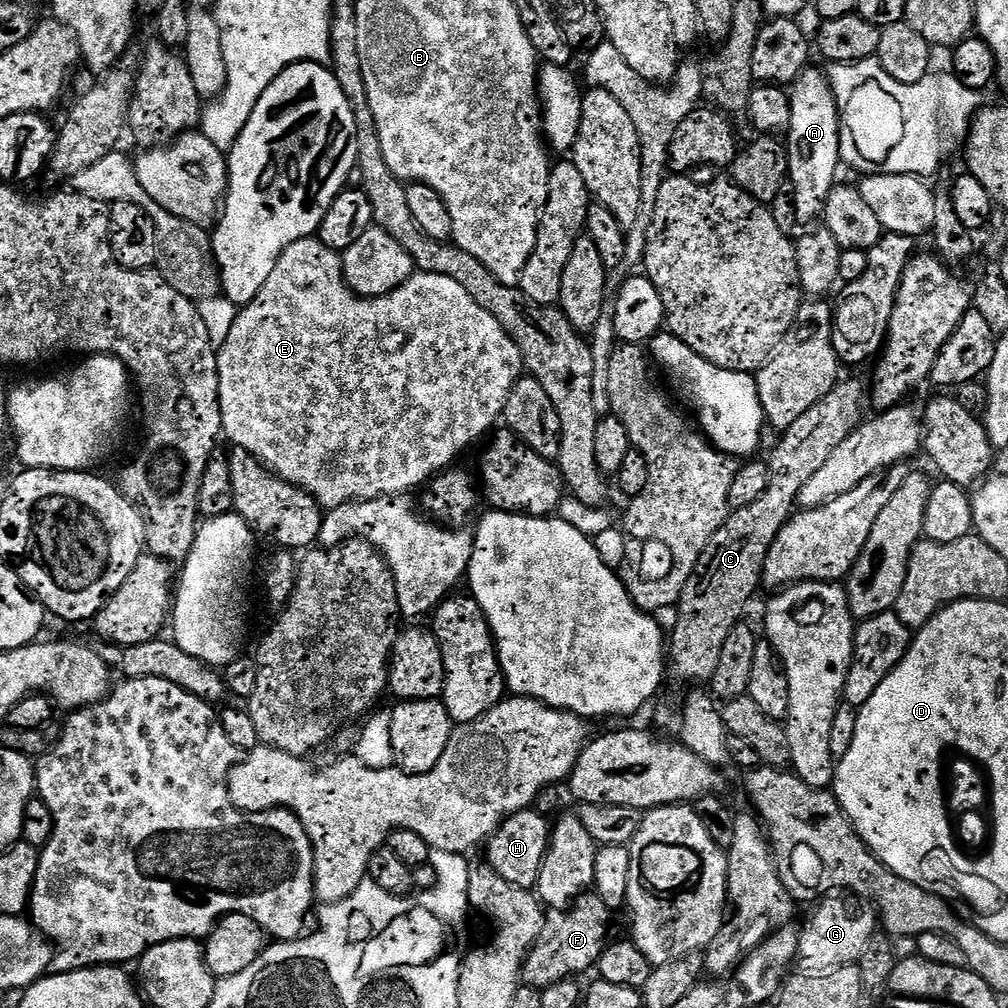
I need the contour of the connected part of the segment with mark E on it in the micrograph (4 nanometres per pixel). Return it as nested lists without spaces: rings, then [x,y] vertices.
[[[309,238],[294,242],[294,246],[290,246],[280,255],[278,266],[274,266],[270,278],[266,278],[266,286],[262,286],[262,290],[258,290],[256,297],[237,311],[234,318],[234,326],[230,326],[230,335],[226,337],[226,342],[218,345],[216,373],[218,374],[218,394],[220,395],[223,435],[225,437],[229,436],[233,440],[231,443],[235,447],[246,450],[251,456],[260,461],[261,464],[265,464],[271,472],[275,472],[277,476],[280,476],[286,482],[306,490],[316,499],[316,503],[320,505],[321,509],[327,510],[342,506],[351,500],[373,500],[379,496],[399,496],[411,493],[413,491],[411,488],[418,487],[417,489],[419,489],[421,486],[427,485],[437,474],[453,467],[457,463],[456,455],[459,452],[466,451],[479,436],[485,435],[484,437],[487,437],[497,427],[498,421],[504,415],[506,398],[510,398],[510,390],[522,375],[522,361],[518,346],[510,338],[510,334],[502,326],[502,322],[498,322],[498,318],[494,318],[494,314],[490,314],[490,310],[482,310],[482,306],[478,306],[478,302],[474,302],[474,298],[470,298],[470,294],[466,294],[466,289],[463,286],[458,286],[458,282],[454,282],[454,278],[450,278],[446,274],[430,274],[429,272],[417,270],[412,273],[412,277],[405,284],[398,286],[398,290],[394,290],[390,294],[357,296],[344,277],[344,262],[341,253],[330,250],[330,246],[326,246],[319,238]]]

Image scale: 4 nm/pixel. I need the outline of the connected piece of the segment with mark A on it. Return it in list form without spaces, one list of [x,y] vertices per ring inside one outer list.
[[[815,66],[805,68],[802,74],[790,85],[790,126],[786,133],[786,147],[788,149],[788,174],[787,183],[792,188],[792,208],[796,211],[798,219],[804,226],[819,221],[824,215],[826,198],[830,198],[830,190],[836,187],[838,177],[836,171],[842,168],[840,159],[840,109],[838,98],[833,94],[832,87],[828,81],[827,71],[820,72]]]

